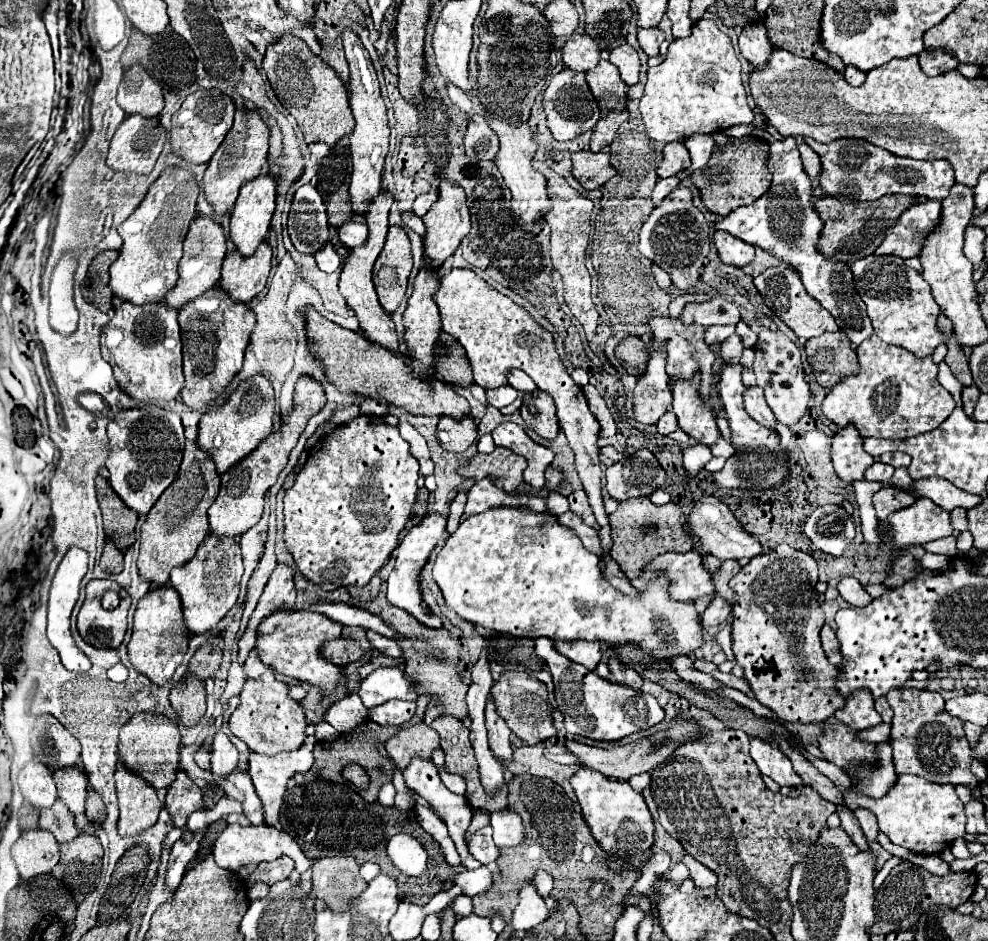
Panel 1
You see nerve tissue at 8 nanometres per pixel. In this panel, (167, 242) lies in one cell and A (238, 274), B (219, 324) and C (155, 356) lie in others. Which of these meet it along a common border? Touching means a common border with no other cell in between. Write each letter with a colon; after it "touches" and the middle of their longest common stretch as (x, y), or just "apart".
A: apart
B: apart
C: touches (142, 303)

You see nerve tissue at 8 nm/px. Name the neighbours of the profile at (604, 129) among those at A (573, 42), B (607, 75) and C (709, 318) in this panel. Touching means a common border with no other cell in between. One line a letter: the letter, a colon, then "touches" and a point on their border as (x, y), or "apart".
A: apart
B: touches (614, 111)
C: apart

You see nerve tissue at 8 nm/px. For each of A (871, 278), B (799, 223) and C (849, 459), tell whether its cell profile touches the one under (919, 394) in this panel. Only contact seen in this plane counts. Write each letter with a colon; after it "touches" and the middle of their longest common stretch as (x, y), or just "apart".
A: touches (900, 347)
B: touches (864, 340)
C: touches (855, 430)

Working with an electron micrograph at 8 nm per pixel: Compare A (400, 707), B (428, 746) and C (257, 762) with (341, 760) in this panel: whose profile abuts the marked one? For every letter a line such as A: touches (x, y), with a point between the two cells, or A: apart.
A: touches (382, 724)
B: touches (392, 735)
C: touches (312, 764)

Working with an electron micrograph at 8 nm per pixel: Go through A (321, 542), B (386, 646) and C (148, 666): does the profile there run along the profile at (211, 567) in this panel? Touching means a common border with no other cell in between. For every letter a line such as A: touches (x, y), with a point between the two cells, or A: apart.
A: apart
B: apart
C: touches (181, 606)

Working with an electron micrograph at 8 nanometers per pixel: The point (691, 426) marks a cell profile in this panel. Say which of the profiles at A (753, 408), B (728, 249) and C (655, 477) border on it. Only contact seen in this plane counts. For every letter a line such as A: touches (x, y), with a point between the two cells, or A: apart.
A: apart
B: apart
C: apart

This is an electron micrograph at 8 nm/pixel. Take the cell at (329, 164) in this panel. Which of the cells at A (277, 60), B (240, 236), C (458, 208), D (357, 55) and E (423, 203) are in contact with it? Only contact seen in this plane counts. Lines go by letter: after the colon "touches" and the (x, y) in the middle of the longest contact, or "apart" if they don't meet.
A: touches (340, 139)
B: apart
C: apart
D: touches (350, 176)
E: apart

